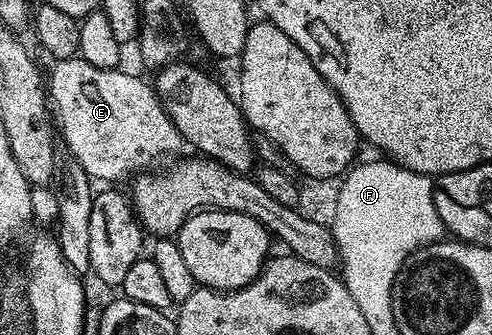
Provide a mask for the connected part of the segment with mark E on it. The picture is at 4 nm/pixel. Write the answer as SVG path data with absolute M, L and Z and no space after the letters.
M78 56L56 61L52 66L55 67L51 70L51 80L49 76L49 98L57 115L57 126L61 131L62 141L67 143L68 151L75 161L81 164L88 178L92 180L104 178L107 181L104 183L114 183L111 182L114 178L123 178L131 173L134 175L150 167L147 165L154 158L159 158L162 154L171 154L179 145L184 145L185 139L176 128L171 115L163 109L158 93L154 89L150 90L141 79L126 74L123 68L113 70L93 68L93 64Z

